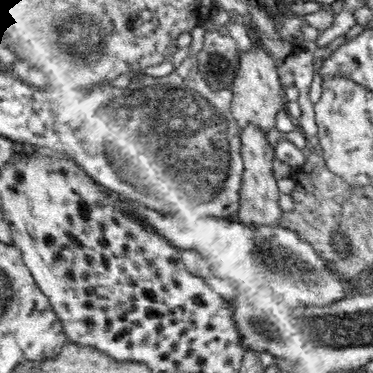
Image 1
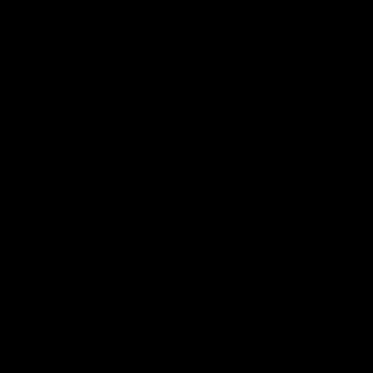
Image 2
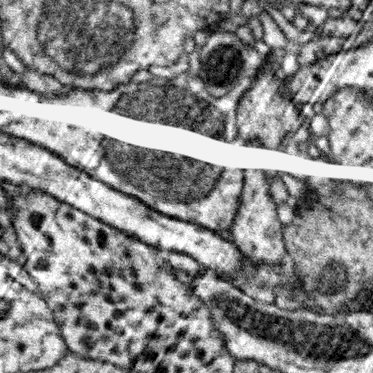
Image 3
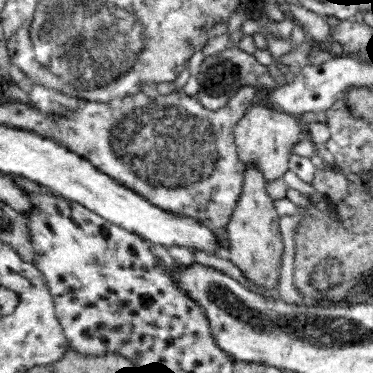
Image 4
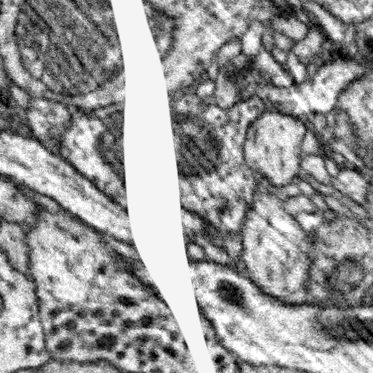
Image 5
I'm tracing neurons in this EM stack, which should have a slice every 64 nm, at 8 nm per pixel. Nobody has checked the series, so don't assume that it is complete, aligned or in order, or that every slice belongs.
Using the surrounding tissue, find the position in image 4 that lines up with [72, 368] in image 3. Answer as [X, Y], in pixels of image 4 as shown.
[73, 360]

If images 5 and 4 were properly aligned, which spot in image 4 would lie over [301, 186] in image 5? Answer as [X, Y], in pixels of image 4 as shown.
[287, 188]

